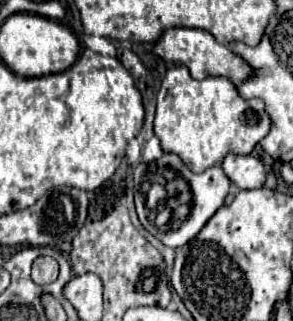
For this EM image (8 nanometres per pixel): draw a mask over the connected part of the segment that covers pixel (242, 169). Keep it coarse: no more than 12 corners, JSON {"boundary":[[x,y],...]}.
{"boundary":[[226,155],[222,169],[238,189],[260,189],[262,161]]}

